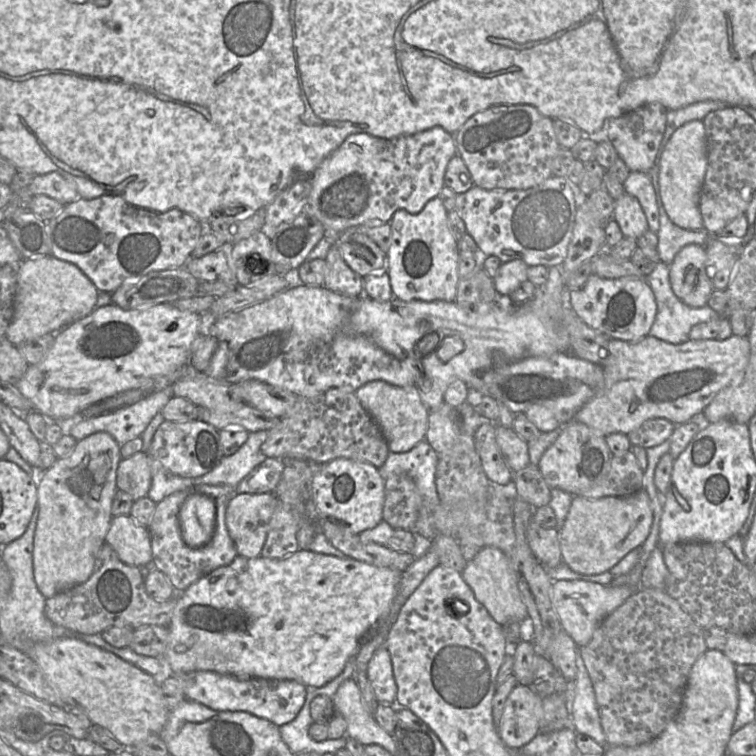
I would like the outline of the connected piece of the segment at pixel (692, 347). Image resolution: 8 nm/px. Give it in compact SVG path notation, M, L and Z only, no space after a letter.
M648 334L637 341L624 341L620 339L610 338L609 340L609 355L603 363L604 382L603 387L587 401L574 415L574 420L587 425L592 430L606 437L612 433L628 434L632 430L638 428L643 422L653 418L665 418L675 425L683 424L689 421L694 415L703 413L703 410L710 404L715 395L724 387L729 385L732 380L746 368L750 355L750 344L747 336L738 336L732 334L724 340L719 339L703 339L691 340L672 344Z

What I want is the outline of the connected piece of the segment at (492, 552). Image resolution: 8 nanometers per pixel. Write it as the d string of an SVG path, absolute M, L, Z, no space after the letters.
M482 548L466 563L462 577L473 591L475 598L501 626L509 621L524 622L528 618L527 608L517 585L516 573L509 558L498 548Z

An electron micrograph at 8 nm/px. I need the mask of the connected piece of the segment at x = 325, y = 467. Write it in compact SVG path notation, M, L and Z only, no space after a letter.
M337 458L320 464L312 479L311 495L320 522L333 520L353 534L359 535L365 530L373 529L383 521L385 480L370 463Z

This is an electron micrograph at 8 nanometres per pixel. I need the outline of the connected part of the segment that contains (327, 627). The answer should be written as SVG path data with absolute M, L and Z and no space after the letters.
M299 549L283 559L237 555L231 564L212 571L178 593L162 660L174 675L213 671L241 679L295 680L306 687L322 687L341 674L347 662L379 628L391 627L391 603L401 575L402 572L391 568L310 550Z

